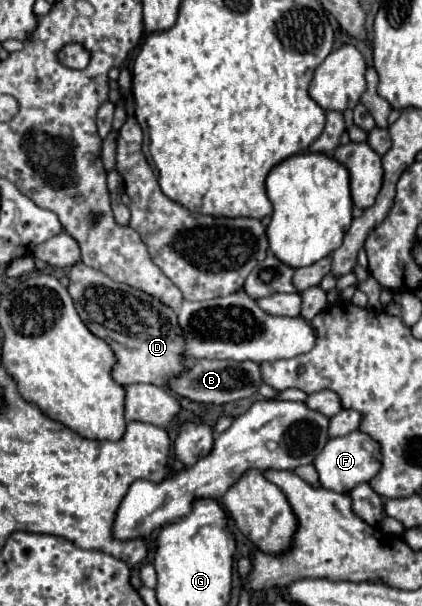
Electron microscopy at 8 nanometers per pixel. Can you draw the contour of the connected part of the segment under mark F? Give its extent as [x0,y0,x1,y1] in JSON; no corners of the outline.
[312,430,382,494]

